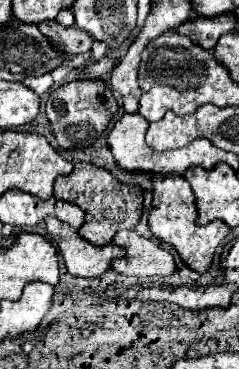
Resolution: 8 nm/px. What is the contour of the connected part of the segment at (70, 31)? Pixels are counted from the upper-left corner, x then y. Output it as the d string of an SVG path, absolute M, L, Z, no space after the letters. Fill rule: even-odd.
M46 20L42 24L38 24L38 28L42 30L44 36L50 38L50 42L58 48L58 50L64 50L68 56L74 56L74 54L82 54L86 50L92 48L92 36L82 30L82 28L66 28L62 24L58 24L56 20Z

